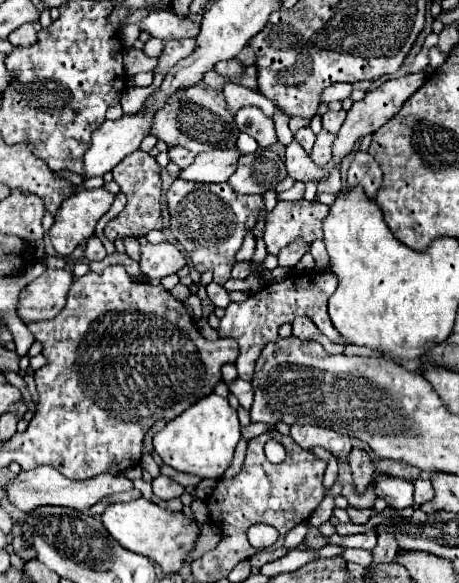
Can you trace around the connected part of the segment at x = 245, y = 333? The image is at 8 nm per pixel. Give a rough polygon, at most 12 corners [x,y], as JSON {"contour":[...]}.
{"contour":[[331,271],[265,283],[229,303],[217,333],[239,343],[239,379],[251,381],[263,345],[283,323],[309,317],[343,343],[327,315]]}

